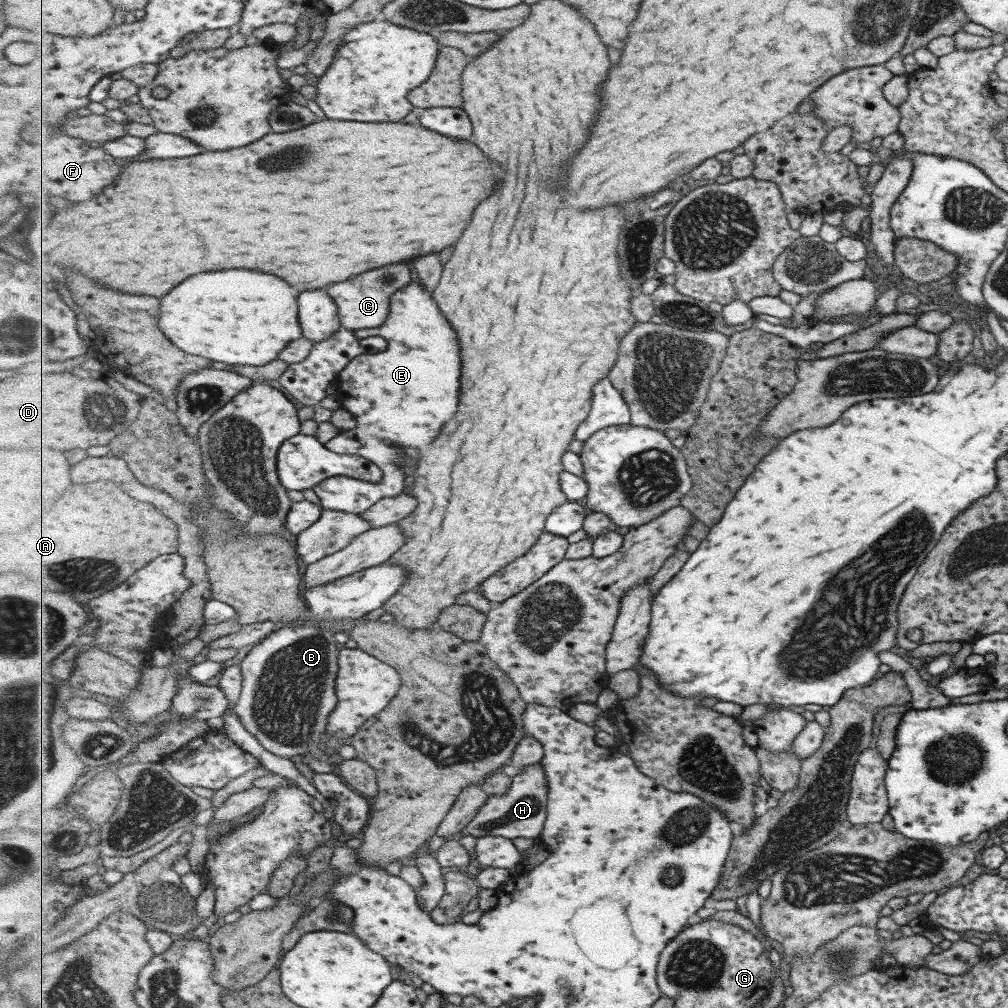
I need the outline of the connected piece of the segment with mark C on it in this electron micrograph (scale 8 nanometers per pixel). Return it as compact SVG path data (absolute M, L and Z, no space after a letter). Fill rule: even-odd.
M391 264L391 266L383 266L377 270L359 274L347 282L327 286L325 290L331 290L331 294L335 294L335 303L339 305L342 326L357 332L361 329L383 326L391 314L391 298L395 293L405 289L405 286L411 282L411 278L413 278L413 272L407 264Z

